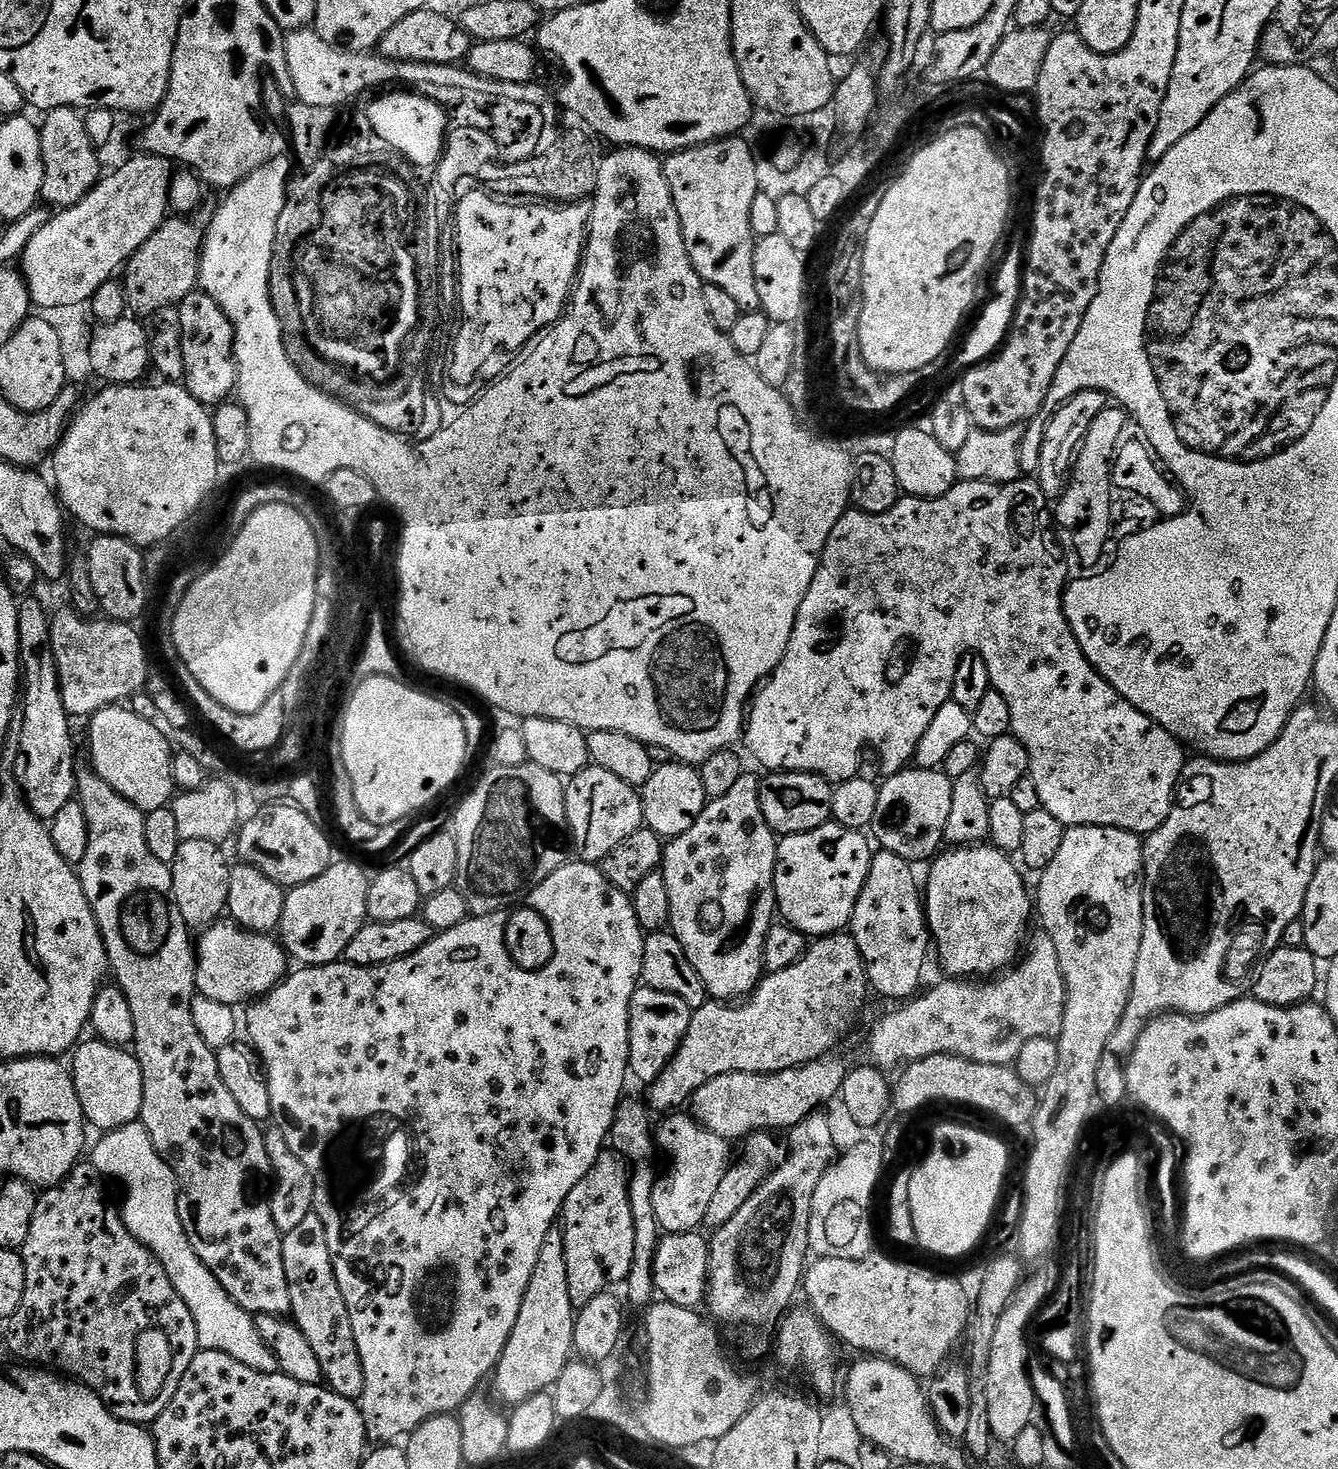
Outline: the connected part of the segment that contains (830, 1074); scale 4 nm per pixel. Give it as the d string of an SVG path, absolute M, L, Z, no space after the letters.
M821 1058L799 1068L781 1072L731 1072L722 1074L696 1091L690 1101L690 1112L697 1124L729 1142L743 1141L753 1132L791 1130L805 1123L819 1104L836 1100L844 1084L846 1067L840 1060Z

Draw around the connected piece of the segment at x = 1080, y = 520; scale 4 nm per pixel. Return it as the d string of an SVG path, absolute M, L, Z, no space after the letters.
M1119 406L1104 408L1094 422L1091 423L1087 437L1081 444L1080 450L1073 463L1072 475L1068 487L1057 499L1054 508L1054 518L1058 526L1072 528L1076 536L1076 546L1085 562L1096 561L1098 546L1104 541L1108 526L1108 491L1110 490L1110 461L1109 452L1113 450L1117 433L1128 424L1128 415Z

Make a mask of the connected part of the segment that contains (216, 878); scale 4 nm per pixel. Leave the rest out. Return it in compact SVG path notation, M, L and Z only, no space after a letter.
M181 840L178 854L174 854L174 862L170 867L172 869L172 901L178 906L178 914L182 914L189 929L203 930L212 927L225 915L228 907L230 874L233 870L233 865L223 854L221 845L214 842Z

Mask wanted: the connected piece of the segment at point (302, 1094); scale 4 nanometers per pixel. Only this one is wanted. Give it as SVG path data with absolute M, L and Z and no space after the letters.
M569 862L569 863L567 863L567 864L563 864L563 865L562 865L562 867L560 867L560 868L559 868L559 869L558 869L558 870L554 870L554 874L550 874L550 878L546 878L546 882L542 882L542 886L538 886L538 887L537 887L537 888L535 888L535 890L533 890L533 891L532 891L532 892L531 892L531 894L530 894L530 895L529 895L529 896L528 896L528 897L530 897L530 899L531 899L531 900L532 900L532 904L536 904L536 908L540 908L540 912L544 912L544 916L556 916L556 920L552 920L552 928L556 928L556 960L552 960L552 964L548 964L548 968L544 968L544 972L520 972L520 968L512 968L512 960L508 960L508 956L504 956L504 944L500 944L500 932L504 932L504 920L505 920L505 919L506 919L506 911L502 911L502 912L491 912L491 913L490 913L490 914L486 914L486 915L485 915L485 916L472 916L472 917L471 917L471 918L469 918L469 919L466 919L466 920L464 920L464 921L462 921L462 922L461 922L461 924L459 924L459 925L458 925L458 926L454 926L454 927L453 927L453 928L451 928L451 929L450 929L450 930L446 930L446 931L445 931L445 932L436 932L436 933L435 933L435 935L433 935L433 937L432 937L432 940L431 940L431 941L430 941L430 942L426 942L426 946L422 946L422 950L414 950L414 954L410 954L410 955L409 955L409 956L407 956L407 957L406 957L406 958L398 958L398 962L386 962L386 963L385 963L385 964L383 964L383 965L382 965L382 966L354 966L354 965L353 965L353 964L349 964L349 963L347 963L347 962L337 962L337 963L335 963L335 964L317 964L317 965L315 965L315 966L300 966L300 967L297 967L297 969L298 969L298 970L297 970L297 972L296 972L296 969L295 969L295 970L292 970L292 971L289 971L289 973L288 973L288 975L287 975L287 976L285 976L285 977L284 977L284 979L283 979L283 980L281 980L281 981L280 981L280 983L278 983L278 984L276 984L276 985L274 985L274 987L272 987L272 989L271 989L271 990L269 990L269 991L268 991L268 993L267 993L267 994L265 994L265 995L264 995L264 996L261 996L261 997L259 997L259 999L257 999L257 1000L256 1000L256 1001L255 1001L255 1002L252 1002L252 1003L249 1003L249 1004L248 1004L248 1005L247 1005L247 1008L246 1008L246 1011L248 1011L248 1036L246 1036L246 1040L247 1040L247 1043L249 1043L249 1044L251 1044L251 1045L252 1045L252 1047L253 1047L253 1048L255 1048L255 1050L256 1050L256 1053L257 1053L257 1054L258 1054L258 1055L259 1055L259 1056L260 1056L260 1060L261 1060L261 1062L262 1062L262 1063L263 1063L263 1064L264 1064L264 1072L265 1072L265 1074L267 1074L267 1075L268 1075L268 1085L269 1085L269 1086L270 1086L270 1106L271 1106L271 1107L272 1107L272 1120L273 1120L273 1121L274 1121L274 1124L275 1124L275 1127L277 1127L277 1128L279 1128L279 1129L280 1129L280 1133L281 1133L281 1134L283 1134L283 1136L284 1136L284 1143L283 1143L283 1147L284 1147L284 1148L285 1148L285 1149L287 1149L287 1148L288 1148L288 1153L287 1153L287 1155L288 1155L288 1156L289 1156L289 1157L291 1157L291 1159L293 1159L293 1160L295 1160L295 1161L297 1161L297 1162L299 1162L299 1163L301 1163L301 1164L307 1164L307 1165L309 1165L309 1166L317 1166L317 1165L316 1165L316 1164L320 1164L320 1163L322 1163L322 1162L323 1162L323 1160L324 1160L324 1155L326 1155L326 1154L327 1154L327 1152L328 1152L328 1160L329 1160L329 1164L328 1164L328 1172L329 1172L329 1174L330 1174L330 1175L332 1175L332 1176L360 1176L360 1180L361 1180L361 1184L352 1184L352 1185L350 1185L350 1186L349 1186L349 1188L348 1188L348 1192L349 1192L349 1194L350 1194L350 1195L352 1195L352 1196L360 1196L360 1195L364 1195L364 1196L368 1196L368 1213L366 1213L366 1214L365 1214L365 1216L364 1216L364 1220L356 1220L356 1221L354 1221L354 1222L353 1222L353 1224L350 1224L350 1225L348 1225L348 1226L347 1226L347 1228L346 1228L346 1234L347 1234L347 1236L348 1236L348 1237L349 1237L349 1238L350 1238L350 1239L351 1239L351 1240L339 1240L339 1238L338 1238L338 1237L336 1237L336 1223L338 1223L338 1222L339 1222L339 1220L340 1220L340 1212L339 1212L339 1210L338 1210L338 1209L336 1209L336 1200L335 1200L335 1198L334 1198L334 1197L332 1197L332 1196L331 1196L331 1194L330 1194L330 1193L328 1193L328 1192L327 1192L327 1190L326 1190L326 1189L324 1189L324 1186L320 1186L320 1187L317 1187L317 1190L316 1190L316 1193L315 1193L315 1194L314 1194L314 1214L315 1214L315 1216L317 1216L317 1217L318 1217L318 1218L322 1218L322 1226L326 1226L326 1238L327 1238L327 1239L328 1239L328 1241L329 1241L329 1242L330 1242L330 1254L331 1254L331 1255L332 1255L332 1261L333 1261L333 1262L334 1262L334 1270L335 1270L335 1271L336 1271L336 1277L337 1277L337 1278L338 1278L338 1286L339 1286L339 1287L340 1287L340 1289L341 1289L341 1290L342 1290L342 1298L346 1298L346 1310L350 1310L350 1326L354 1326L354 1342L358 1342L358 1354L359 1354L359 1355L360 1355L360 1357L361 1357L361 1358L362 1358L362 1370L363 1370L363 1371L364 1371L364 1373L365 1373L365 1374L366 1374L366 1390L365 1390L365 1391L364 1391L364 1392L363 1392L363 1393L362 1393L362 1394L361 1394L361 1396L360 1396L360 1398L359 1398L359 1401L358 1401L358 1407L359 1407L359 1410L360 1410L360 1413L362 1413L362 1415L364 1415L364 1428L365 1428L365 1429L366 1429L366 1431L368 1431L368 1440L369 1440L369 1441L371 1441L371 1443L373 1443L373 1442L374 1442L374 1443L373 1443L373 1445L376 1445L376 1446L383 1446L383 1445L385 1445L385 1444L390 1444L390 1443L393 1443L393 1442L396 1442L396 1441L399 1441L399 1439L398 1439L398 1438L399 1438L399 1436L401 1436L401 1438L407 1438L407 1437L409 1437L409 1436L411 1436L411 1435L412 1435L412 1432L413 1432L413 1431L414 1431L414 1429L415 1429L415 1428L417 1428L417 1427L418 1427L418 1426L422 1426L422 1422L426 1422L426 1421L427 1421L427 1420L429 1420L429 1419L430 1419L430 1418L434 1418L434 1417L435 1417L435 1416L446 1416L446 1415L449 1415L449 1414L452 1414L452 1413L455 1413L455 1412L456 1412L456 1411L457 1411L457 1410L459 1410L459 1408L461 1408L461 1406L463 1406L463 1404L465 1404L465 1403L466 1403L466 1401L468 1401L468 1399L469 1399L469 1398L470 1398L470 1397L471 1397L471 1396L474 1396L474 1395L477 1395L477 1392L478 1392L478 1389L479 1389L479 1388L476 1388L476 1387L478 1387L478 1386L479 1386L479 1384L480 1384L480 1383L482 1383L482 1382L483 1382L483 1380L484 1380L484 1379L486 1379L486 1378L487 1378L487 1376L488 1376L488 1379L489 1379L489 1377L491 1377L491 1376L492 1376L492 1375L493 1375L493 1373L495 1373L495 1370L496 1370L496 1363L497 1363L497 1362L498 1362L498 1361L499 1361L499 1360L500 1360L500 1359L501 1359L501 1358L502 1358L502 1350L503 1350L503 1349L504 1349L504 1347L505 1347L505 1346L506 1346L506 1342L507 1342L507 1341L508 1341L508 1339L509 1339L509 1338L510 1338L510 1334L511 1334L511 1333L512 1333L512 1331L513 1331L513 1330L514 1330L514 1322L518 1322L518 1310L522 1310L522 1298L523 1298L523 1297L524 1297L524 1295L525 1295L525 1294L526 1294L526 1286L530 1286L530 1274L534 1274L534 1266L535 1266L535 1265L536 1265L536 1263L538 1263L538 1254L539 1254L539 1253L540 1253L540 1251L542 1251L542 1242L546 1242L546 1234L550 1234L550 1230L551 1230L551 1229L552 1229L552 1228L553 1228L553 1227L554 1227L554 1225L555 1225L555 1224L556 1224L556 1223L557 1223L557 1220L558 1220L558 1217L559 1217L559 1216L560 1216L560 1215L561 1215L561 1213L563 1213L563 1210L564 1210L564 1203L565 1203L565 1202L566 1202L566 1198L567 1198L567 1197L568 1197L568 1195L569 1195L569 1194L570 1194L570 1190L574 1190L574 1186L578 1186L578 1182L582 1182L582 1178L586 1178L586 1174L587 1174L587 1173L588 1173L588 1171L590 1171L590 1170L591 1170L591 1169L592 1169L592 1167L593 1167L593 1166L594 1166L594 1162L595 1162L595 1161L596 1161L596 1160L597 1160L597 1159L598 1159L598 1157L600 1157L600 1154L601 1154L601 1152L603 1152L603 1151L605 1151L605 1148L606 1148L606 1145L607 1145L607 1144L608 1144L608 1143L609 1143L609 1140L610 1140L610 1137L611 1137L611 1135L612 1135L612 1123L613 1123L613 1122L614 1122L614 1114L615 1114L615 1113L616 1113L616 1111L617 1111L617 1110L618 1110L618 1106L619 1106L619 1105L620 1105L620 1102L621 1102L621 1099L622 1099L622 1097L623 1097L623 1096L624 1096L624 1095L625 1095L625 1092L624 1092L624 1079L626 1079L626 1078L627 1078L627 1079L629 1079L629 1076L630 1076L630 1069L629 1069L629 1066L628 1066L628 1023L629 1023L629 1022L630 1022L630 998L634 998L634 994L635 994L635 993L636 993L636 990L637 990L637 988L639 988L639 987L641 987L641 984L642 984L642 958L643 958L643 957L644 957L644 937L645 937L645 935L646 935L646 933L645 933L645 931L644 931L644 929L643 929L643 928L641 928L641 927L640 927L640 923L639 923L639 922L638 922L638 918L637 918L637 917L636 917L636 915L635 915L635 914L634 914L634 906L633 906L633 905L632 905L632 902L631 902L631 899L630 899L630 896L629 896L629 893L627 893L627 892L623 892L623 891L622 891L622 890L618 890L618 889L617 889L617 888L615 888L615 886L614 886L614 885L612 885L612 884L611 884L611 883L610 883L610 881L609 881L609 880L608 880L608 879L606 879L606 877L604 877L604 873L603 873L603 872L601 872L601 871L600 871L600 869L599 869L599 867L597 867L597 865L595 865L595 864L585 864L585 863L583 863L583 862Z

